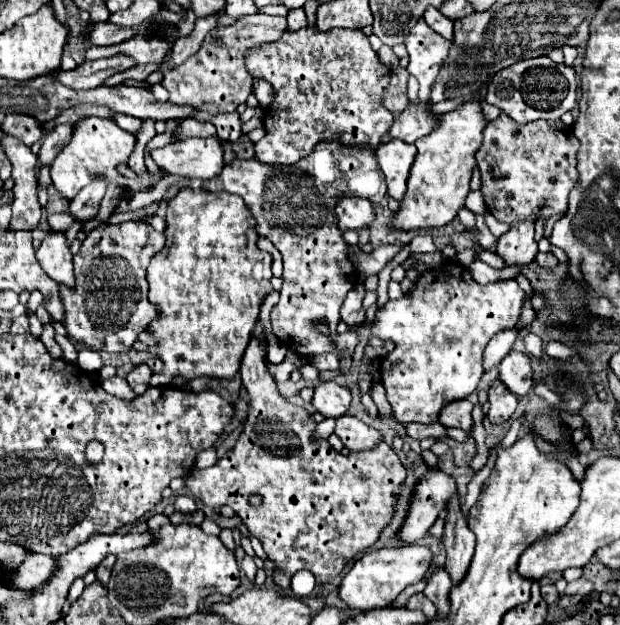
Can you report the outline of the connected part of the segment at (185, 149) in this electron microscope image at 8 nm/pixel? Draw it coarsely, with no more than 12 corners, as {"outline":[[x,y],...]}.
{"outline":[[218,137],[174,141],[150,155],[164,173],[212,179],[224,167]]}

